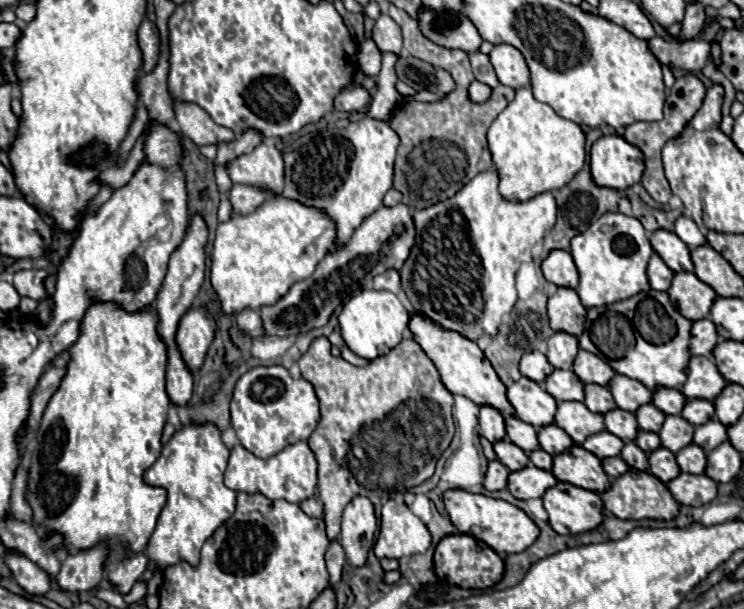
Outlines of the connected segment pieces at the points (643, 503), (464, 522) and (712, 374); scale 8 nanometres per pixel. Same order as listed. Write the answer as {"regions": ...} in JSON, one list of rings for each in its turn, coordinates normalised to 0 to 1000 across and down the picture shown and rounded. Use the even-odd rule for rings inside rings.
{"regions":[[[[844,772],[839,782],[833,782],[833,788],[825,788],[820,805],[809,811],[809,821],[812,834],[836,854],[906,854],[914,837],[914,828],[906,821],[901,805],[882,788],[882,782],[855,772]]],[[[602,805],[597,811],[597,828],[599,828],[599,837],[602,837],[608,860],[618,874],[632,877],[634,864],[645,864],[648,867],[645,887],[653,890],[672,913],[677,913],[677,906],[680,910],[704,906],[726,880],[726,867],[715,857],[715,851],[704,837],[699,837],[696,831],[691,831],[685,824],[667,821],[667,818],[659,818],[659,814],[651,814],[651,811],[634,811],[634,808],[626,808],[626,805]]],[[[930,585],[925,598],[925,624],[917,644],[925,657],[962,657],[978,627],[965,611],[962,598],[946,585]]]]}

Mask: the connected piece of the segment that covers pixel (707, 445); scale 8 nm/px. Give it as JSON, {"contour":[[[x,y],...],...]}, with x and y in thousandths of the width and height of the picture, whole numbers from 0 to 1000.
{"contour":[[[954,690],[952,696],[935,700],[935,709],[933,709],[933,729],[941,732],[949,745],[957,742],[962,732],[968,732],[968,729],[976,726],[976,722],[978,722],[976,700],[968,696],[968,690]]]}

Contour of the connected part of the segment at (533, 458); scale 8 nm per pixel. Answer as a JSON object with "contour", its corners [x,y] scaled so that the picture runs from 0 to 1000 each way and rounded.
{"contour":[[[718,739],[710,745],[712,749],[712,759],[728,772],[742,772],[742,749],[731,739]]]}

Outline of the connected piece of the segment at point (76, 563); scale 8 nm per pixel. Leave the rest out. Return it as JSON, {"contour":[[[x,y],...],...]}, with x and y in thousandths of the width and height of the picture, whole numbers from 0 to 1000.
{"contour":[[[124,900],[124,906],[102,906],[102,913],[89,913],[83,920],[81,939],[73,952],[89,972],[124,969],[137,952],[137,926],[140,900]]]}

